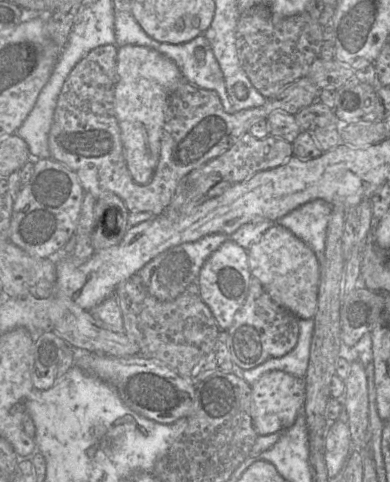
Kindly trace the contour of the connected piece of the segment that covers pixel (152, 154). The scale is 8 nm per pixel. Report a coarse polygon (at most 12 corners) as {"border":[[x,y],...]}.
{"border":[[118,48],[115,115],[126,165],[153,177],[167,101],[186,81],[156,50]]}

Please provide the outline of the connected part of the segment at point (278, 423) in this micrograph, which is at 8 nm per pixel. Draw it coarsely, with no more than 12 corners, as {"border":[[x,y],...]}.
{"border":[[280,370],[251,385],[258,436],[282,433],[302,412],[305,380]]}

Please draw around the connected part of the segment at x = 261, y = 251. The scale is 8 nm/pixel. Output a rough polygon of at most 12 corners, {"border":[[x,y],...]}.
{"border":[[275,224],[248,252],[271,299],[313,319],[320,265]]}

